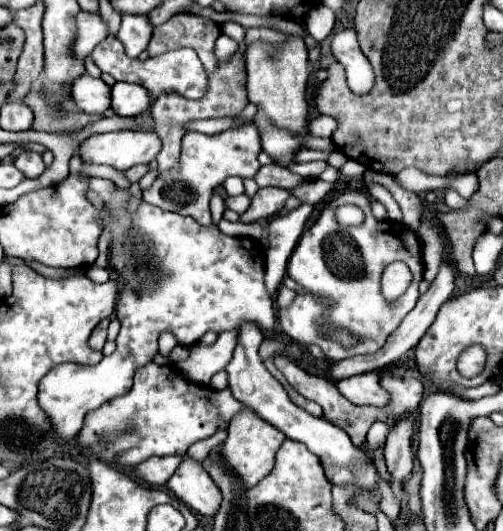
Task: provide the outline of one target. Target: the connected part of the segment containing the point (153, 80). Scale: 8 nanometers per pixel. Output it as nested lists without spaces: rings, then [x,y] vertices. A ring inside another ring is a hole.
[[[107,37],[103,39],[103,43],[99,43],[91,51],[91,59],[103,73],[109,73],[111,77],[115,77],[115,81],[129,81],[129,83],[143,85],[145,89],[151,91],[153,99],[157,99],[159,93],[167,89],[179,91],[179,95],[187,99],[201,99],[207,91],[207,75],[203,71],[203,65],[199,63],[199,57],[191,49],[179,49],[179,51],[165,53],[161,57],[139,61],[139,59],[131,59],[129,55],[125,55],[125,47],[121,45],[117,37]]]

